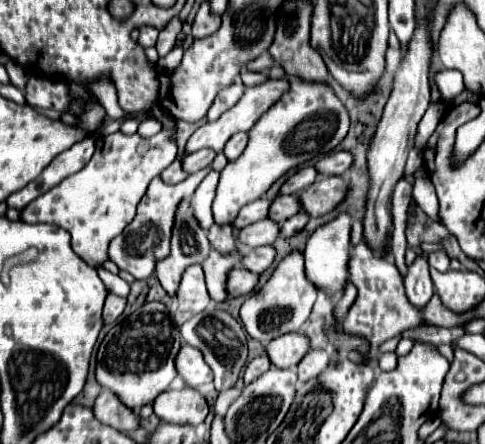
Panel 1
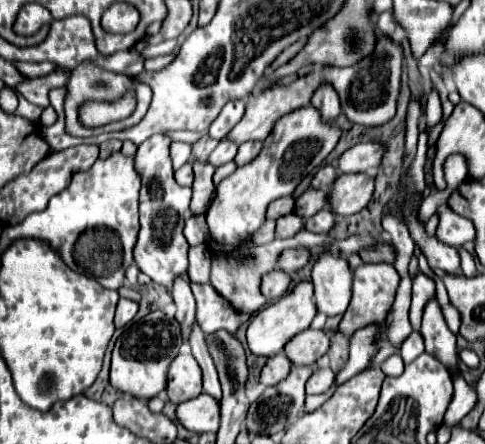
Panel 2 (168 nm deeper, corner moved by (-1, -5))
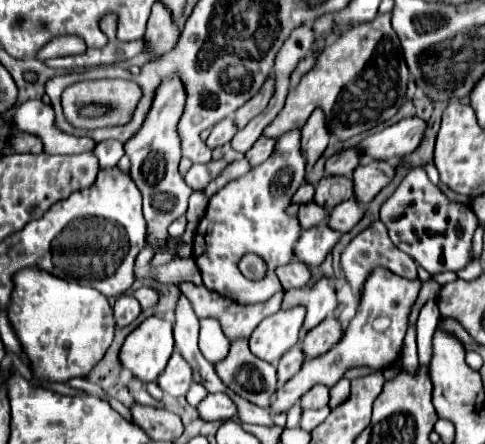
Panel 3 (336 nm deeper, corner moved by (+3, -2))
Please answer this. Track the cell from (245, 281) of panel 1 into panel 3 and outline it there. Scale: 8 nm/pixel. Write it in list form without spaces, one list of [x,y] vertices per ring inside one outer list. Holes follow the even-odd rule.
[[[292,260],[290,264],[276,268],[276,274],[278,274],[284,290],[306,288],[308,282],[310,282],[310,278],[312,278],[310,268],[304,262],[300,262],[300,260]]]

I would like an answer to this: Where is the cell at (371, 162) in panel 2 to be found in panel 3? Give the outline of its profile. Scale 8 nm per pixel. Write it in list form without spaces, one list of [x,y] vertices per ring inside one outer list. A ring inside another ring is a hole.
[[[404,118],[394,126],[388,126],[378,134],[368,136],[360,144],[360,150],[366,156],[396,162],[420,146],[420,142],[424,140],[424,132],[426,122],[422,118]]]

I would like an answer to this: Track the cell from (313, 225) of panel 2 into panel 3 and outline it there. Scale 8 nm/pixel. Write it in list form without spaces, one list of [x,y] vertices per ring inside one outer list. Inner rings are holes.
[[[346,200],[344,204],[338,204],[332,212],[330,212],[330,218],[328,218],[328,224],[334,228],[334,230],[340,230],[340,232],[350,232],[362,218],[364,218],[364,206],[358,202],[358,200]]]

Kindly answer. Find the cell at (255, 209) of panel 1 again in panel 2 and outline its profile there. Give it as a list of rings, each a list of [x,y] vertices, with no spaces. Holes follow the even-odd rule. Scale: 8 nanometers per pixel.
[[[282,197],[282,199],[276,199],[268,205],[266,219],[278,219],[290,211],[294,211],[294,197]]]

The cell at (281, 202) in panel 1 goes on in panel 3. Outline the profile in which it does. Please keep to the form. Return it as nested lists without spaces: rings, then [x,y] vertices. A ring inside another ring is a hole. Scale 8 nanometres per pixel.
[[[326,176],[316,184],[316,196],[314,202],[332,210],[336,204],[350,200],[354,196],[352,192],[352,180],[346,176]]]

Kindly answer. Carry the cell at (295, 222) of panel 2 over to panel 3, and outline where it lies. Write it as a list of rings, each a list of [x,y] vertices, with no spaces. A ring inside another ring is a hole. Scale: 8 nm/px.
[[[308,202],[308,204],[302,204],[300,210],[298,210],[298,220],[302,224],[302,228],[312,228],[316,224],[322,224],[328,220],[328,210],[322,208],[320,204],[316,202]]]

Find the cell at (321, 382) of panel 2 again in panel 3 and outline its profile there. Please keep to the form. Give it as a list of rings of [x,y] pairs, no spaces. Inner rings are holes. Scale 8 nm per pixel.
[[[318,384],[316,388],[312,388],[312,392],[308,392],[300,398],[300,406],[304,410],[308,410],[308,408],[318,410],[318,408],[324,408],[326,404],[328,404],[328,388],[322,384]]]

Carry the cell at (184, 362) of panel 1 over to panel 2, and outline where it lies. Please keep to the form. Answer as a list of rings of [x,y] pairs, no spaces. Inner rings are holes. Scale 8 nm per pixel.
[[[183,341],[178,357],[172,361],[168,371],[168,397],[174,405],[192,399],[202,393],[202,369],[192,357],[191,347]]]

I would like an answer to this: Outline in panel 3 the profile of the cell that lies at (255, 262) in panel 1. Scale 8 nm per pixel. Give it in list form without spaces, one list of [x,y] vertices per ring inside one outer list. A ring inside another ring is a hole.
[[[318,224],[316,228],[308,228],[302,232],[294,254],[308,266],[318,266],[324,262],[328,252],[340,242],[342,232],[332,230],[328,224]]]

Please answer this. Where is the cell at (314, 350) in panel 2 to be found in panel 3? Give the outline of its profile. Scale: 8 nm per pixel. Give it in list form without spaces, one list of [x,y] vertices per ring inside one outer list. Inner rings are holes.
[[[328,316],[324,322],[320,322],[316,328],[312,328],[304,336],[302,350],[308,358],[316,358],[316,356],[328,352],[334,344],[338,344],[342,334],[344,334],[342,324],[334,316]]]

